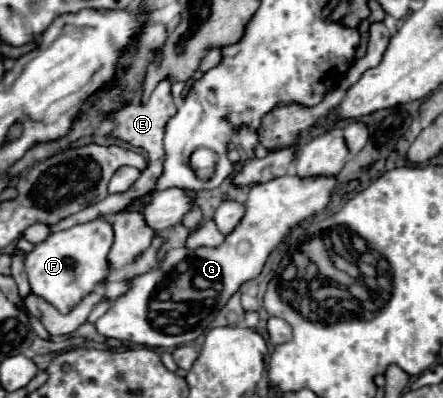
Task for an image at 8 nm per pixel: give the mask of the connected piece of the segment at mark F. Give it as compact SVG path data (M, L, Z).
M102 218L50 234L26 256L26 276L30 280L30 288L60 312L68 312L80 298L90 294L106 278L110 270L106 256L112 242L112 224Z

